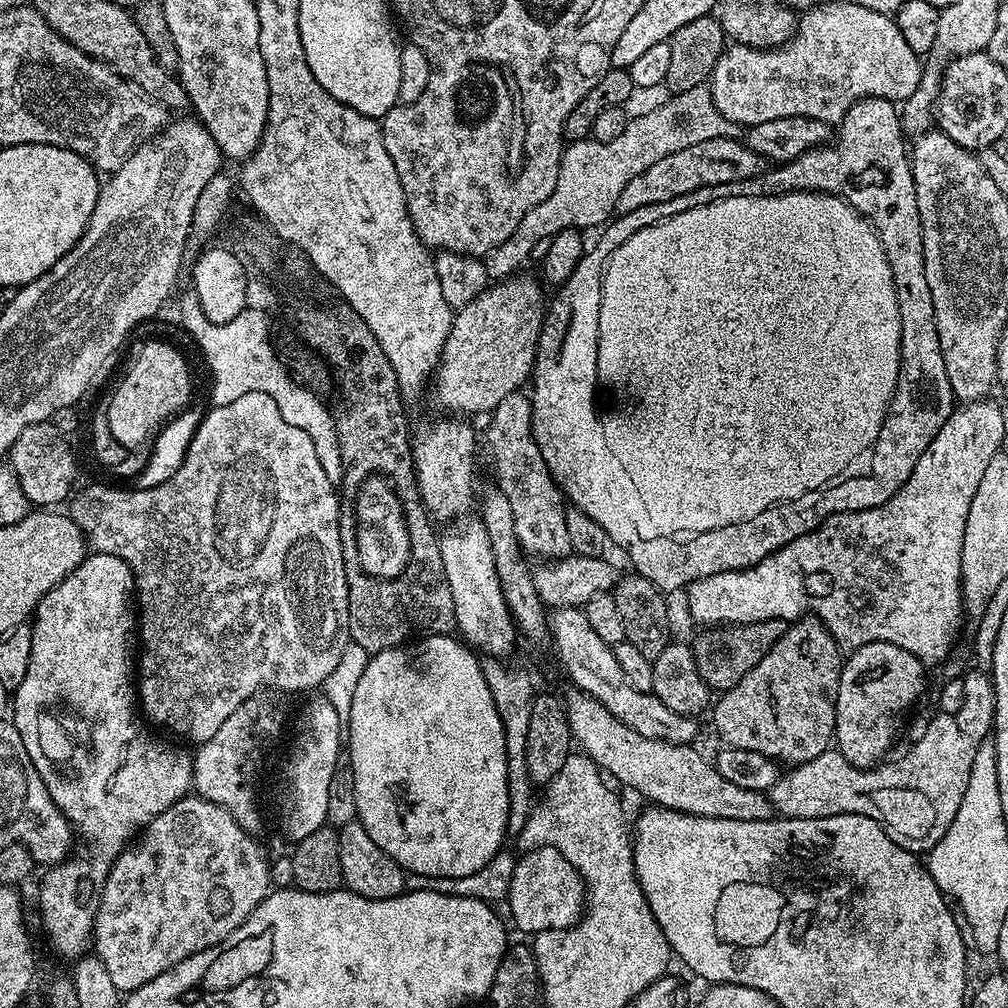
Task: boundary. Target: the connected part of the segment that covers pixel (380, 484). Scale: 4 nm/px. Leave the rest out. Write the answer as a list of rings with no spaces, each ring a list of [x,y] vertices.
[[[381,475],[364,480],[357,496],[355,517],[357,518],[357,542],[360,564],[364,571],[380,580],[400,576],[408,565],[410,556],[410,534],[405,518],[403,499],[397,489]]]

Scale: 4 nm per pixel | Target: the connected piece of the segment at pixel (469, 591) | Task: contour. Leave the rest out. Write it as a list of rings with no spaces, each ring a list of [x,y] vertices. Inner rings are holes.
[[[480,518],[467,520],[460,522],[465,524],[457,523],[453,532],[439,537],[446,578],[454,594],[456,628],[477,653],[485,652],[483,655],[488,658],[508,658],[518,637],[516,621],[512,619],[512,611],[500,585],[494,550],[490,546],[490,534],[486,534],[484,521]]]

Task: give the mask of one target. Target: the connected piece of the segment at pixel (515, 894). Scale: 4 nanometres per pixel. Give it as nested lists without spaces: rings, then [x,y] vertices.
[[[549,844],[523,853],[514,866],[510,890],[506,897],[512,920],[524,932],[535,934],[546,930],[573,928],[586,911],[584,879],[566,862],[566,858]]]

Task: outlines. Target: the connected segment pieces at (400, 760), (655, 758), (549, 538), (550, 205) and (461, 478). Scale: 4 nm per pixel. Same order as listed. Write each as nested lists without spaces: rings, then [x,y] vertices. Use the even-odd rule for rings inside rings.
[[[428,634],[415,642],[375,653],[369,659],[366,670],[362,670],[362,678],[358,678],[358,687],[354,689],[354,706],[350,706],[350,718],[346,722],[346,755],[354,770],[356,820],[405,873],[413,872],[430,878],[466,878],[474,874],[474,870],[482,870],[482,866],[486,866],[486,862],[490,862],[490,858],[494,858],[505,847],[504,840],[508,836],[506,738],[502,718],[490,694],[490,686],[486,686],[481,661],[476,659],[477,653],[455,635]]]
[[[579,690],[566,696],[568,725],[573,741],[582,747],[583,755],[593,760],[609,777],[633,788],[648,802],[675,812],[695,816],[717,816],[731,820],[771,820],[772,801],[763,792],[742,789],[722,778],[711,759],[695,752],[692,744],[671,744],[665,740],[646,738],[626,726],[602,702]]]
[[[523,391],[506,394],[490,413],[488,429],[482,432],[482,448],[488,451],[499,491],[506,494],[514,514],[516,537],[521,545],[545,561],[573,555],[566,528],[566,500],[550,474],[532,433],[532,401]],[[485,440],[485,444],[484,444]]]
[[[703,87],[692,88],[671,98],[673,100],[650,109],[645,116],[633,115],[626,130],[622,130],[622,135],[614,138],[614,142],[585,138],[573,140],[565,147],[558,166],[558,182],[550,198],[546,198],[546,202],[538,202],[534,210],[526,213],[522,222],[518,222],[518,230],[514,230],[514,234],[510,234],[502,246],[488,253],[484,260],[484,268],[493,281],[499,282],[517,275],[523,269],[520,267],[527,262],[528,255],[540,243],[543,245],[552,240],[562,230],[588,230],[595,224],[607,225],[626,182],[650,170],[658,158],[666,158],[666,154],[694,146],[694,142],[737,135],[738,126],[718,111],[712,101],[711,91]]]
[[[444,419],[448,420],[440,420],[437,424],[430,425],[420,437],[415,437],[412,449],[412,464],[416,487],[420,489],[420,501],[436,522],[452,519],[455,521],[463,517],[463,512],[471,506],[472,475],[476,472],[472,463],[476,460],[476,448],[478,452],[478,432],[468,425],[471,423],[467,419]]]

